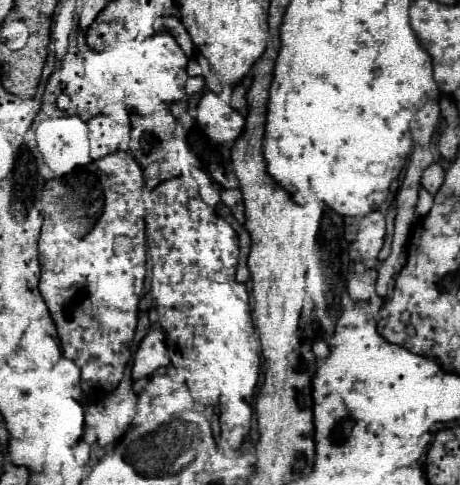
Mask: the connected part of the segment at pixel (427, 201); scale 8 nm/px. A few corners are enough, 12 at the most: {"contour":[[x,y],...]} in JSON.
{"contour":[[419,190],[415,215],[427,215],[434,203],[434,196],[427,190]]}

